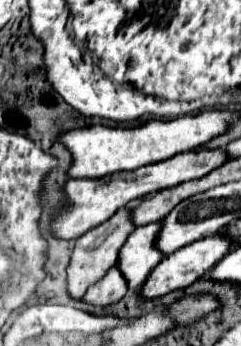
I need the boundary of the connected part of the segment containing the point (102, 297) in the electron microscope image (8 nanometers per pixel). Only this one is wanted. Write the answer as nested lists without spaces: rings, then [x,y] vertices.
[[[115,263],[101,281],[93,283],[87,293],[83,295],[83,301],[91,305],[109,305],[113,301],[119,301],[127,293],[127,281],[123,273],[119,271],[119,263]]]

